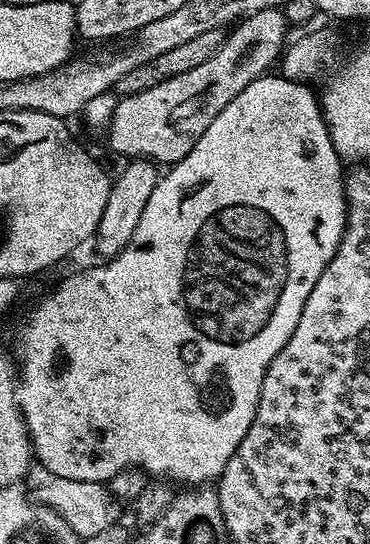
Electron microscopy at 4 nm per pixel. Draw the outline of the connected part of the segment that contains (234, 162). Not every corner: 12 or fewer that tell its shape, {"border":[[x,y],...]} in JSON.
{"border":[[238,91],[16,337],[46,474],[200,487],[348,218]]}

